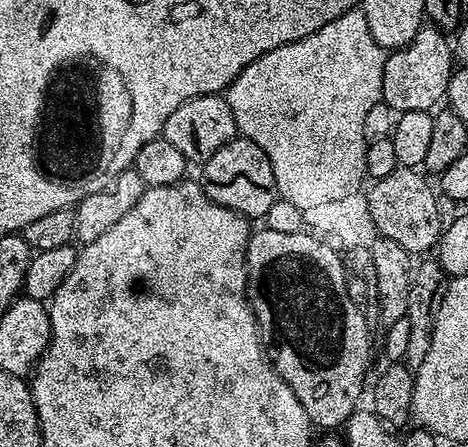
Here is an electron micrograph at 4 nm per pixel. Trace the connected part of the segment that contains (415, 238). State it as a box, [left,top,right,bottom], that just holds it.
[366,167,442,255]

